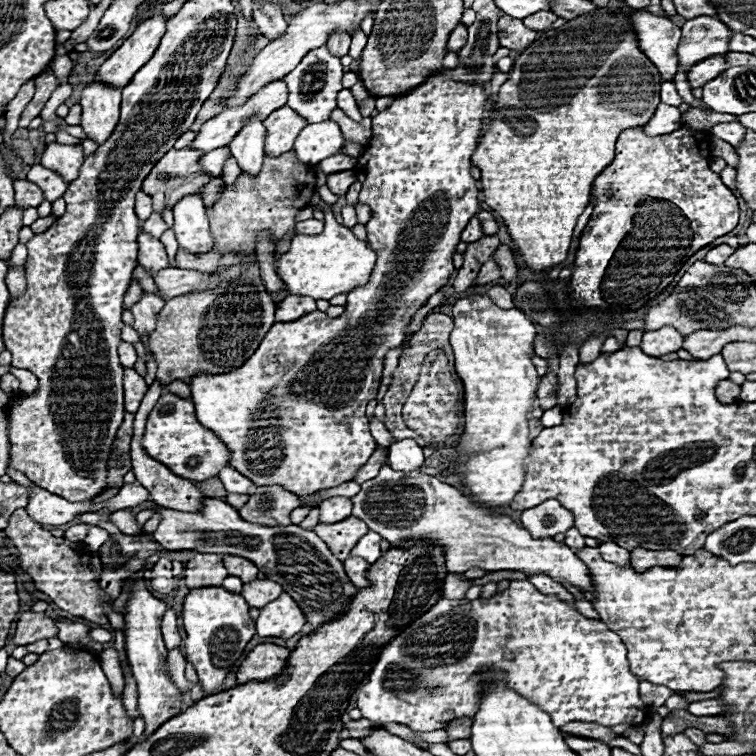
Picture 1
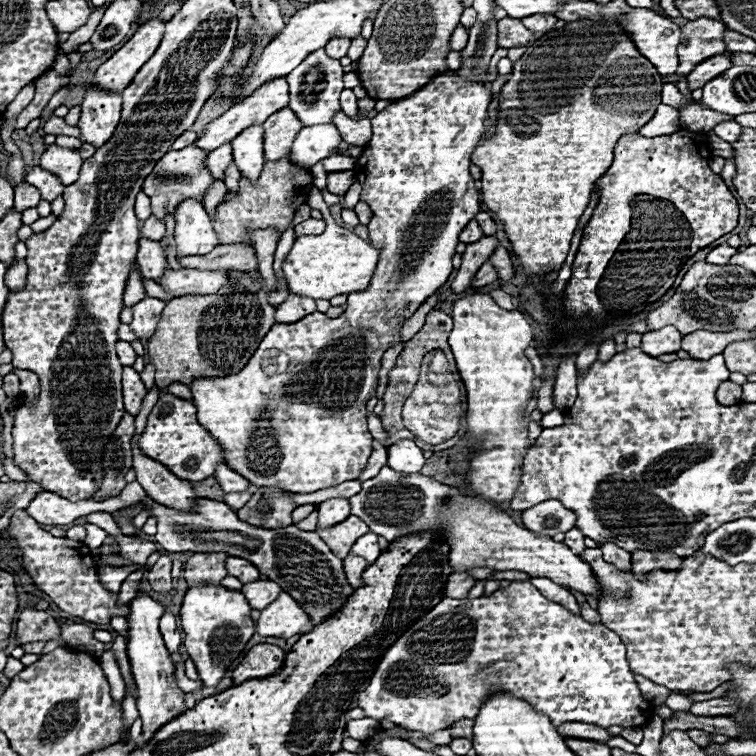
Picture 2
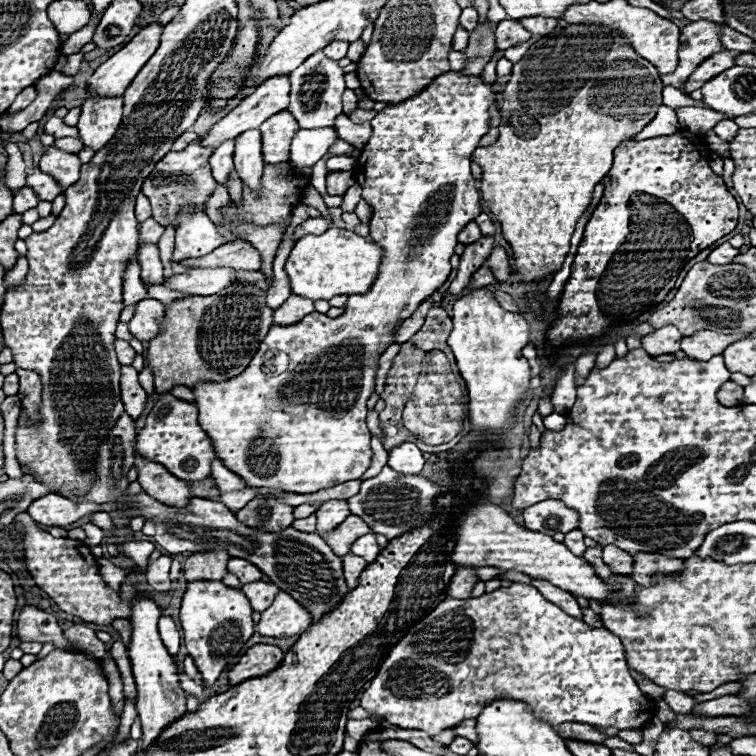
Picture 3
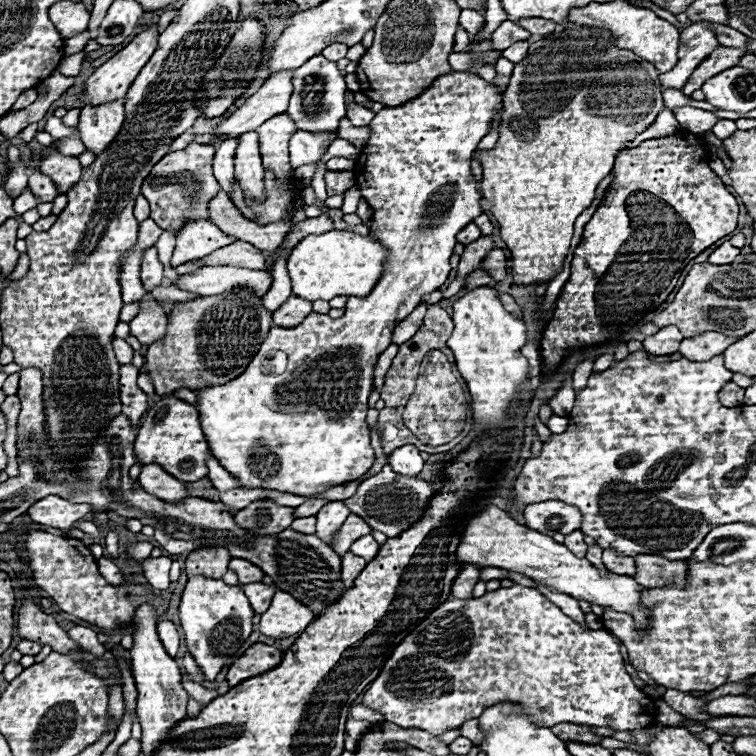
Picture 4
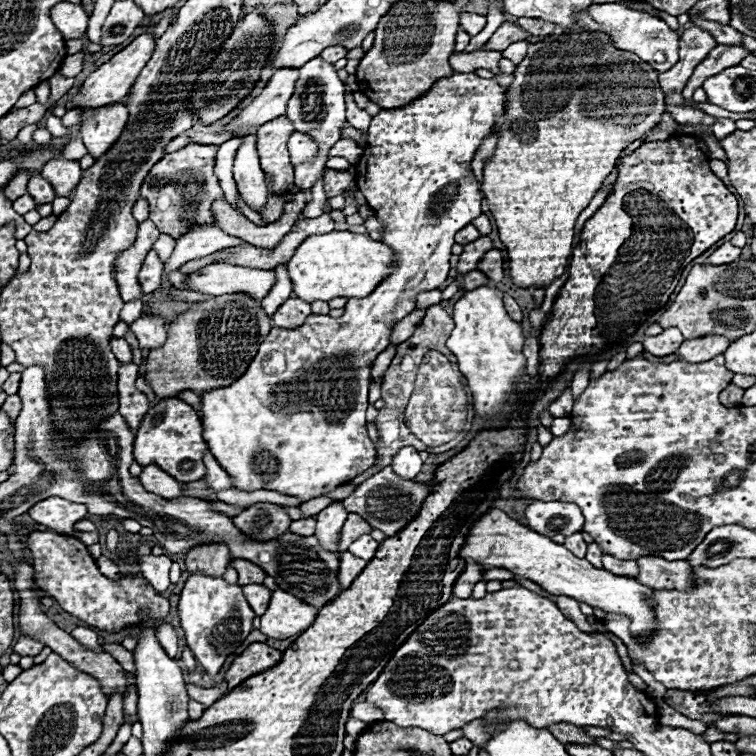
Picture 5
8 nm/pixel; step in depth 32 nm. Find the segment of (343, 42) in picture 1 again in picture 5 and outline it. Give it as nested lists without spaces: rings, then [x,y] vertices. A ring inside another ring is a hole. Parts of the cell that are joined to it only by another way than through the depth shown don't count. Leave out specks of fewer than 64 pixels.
[[[330,46],[330,48],[322,50],[322,54],[320,54],[320,58],[322,58],[324,62],[328,62],[328,64],[334,64],[336,60],[340,60],[340,58],[344,58],[344,56],[346,56],[346,50],[344,50],[344,48],[338,48],[338,46]]]

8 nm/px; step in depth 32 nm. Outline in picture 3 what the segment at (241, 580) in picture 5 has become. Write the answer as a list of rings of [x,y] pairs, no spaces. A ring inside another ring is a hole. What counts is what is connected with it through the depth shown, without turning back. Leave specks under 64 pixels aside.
[[[230,558],[228,560],[228,570],[232,574],[236,574],[240,578],[242,584],[248,582],[258,582],[262,578],[262,572],[258,568],[254,568],[254,564],[250,564],[248,560],[238,560],[238,558]]]

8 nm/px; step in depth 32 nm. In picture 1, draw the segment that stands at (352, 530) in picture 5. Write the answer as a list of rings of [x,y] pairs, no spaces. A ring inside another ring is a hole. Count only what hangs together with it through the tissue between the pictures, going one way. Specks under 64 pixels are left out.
[[[348,516],[336,524],[318,524],[314,532],[328,544],[338,560],[346,560],[346,556],[350,556],[350,548],[354,548],[354,544],[368,532],[368,528],[356,516]]]

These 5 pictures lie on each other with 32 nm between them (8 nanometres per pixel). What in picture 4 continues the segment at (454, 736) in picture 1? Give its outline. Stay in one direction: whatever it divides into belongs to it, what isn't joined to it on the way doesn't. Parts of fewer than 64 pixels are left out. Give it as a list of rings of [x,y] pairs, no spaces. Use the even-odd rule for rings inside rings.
[[[468,720],[468,722],[462,724],[462,728],[458,728],[458,730],[460,730],[460,734],[462,734],[464,738],[468,738],[474,746],[480,746],[482,740],[484,740],[484,734],[482,734],[482,730],[480,730],[480,726],[478,726],[478,720]]]

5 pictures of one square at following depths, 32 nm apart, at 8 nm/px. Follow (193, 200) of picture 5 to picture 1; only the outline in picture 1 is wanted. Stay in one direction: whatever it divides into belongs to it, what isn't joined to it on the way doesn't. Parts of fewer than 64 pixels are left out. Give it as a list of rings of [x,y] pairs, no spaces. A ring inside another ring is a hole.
[[[190,146],[182,148],[182,150],[170,150],[166,152],[166,156],[162,156],[162,160],[158,160],[158,164],[154,166],[154,170],[150,172],[150,176],[146,176],[142,190],[152,198],[152,206],[154,212],[162,214],[164,208],[174,208],[174,204],[178,200],[182,200],[184,196],[190,194],[202,194],[204,186],[212,180],[210,176],[206,176],[206,172],[200,166],[200,158],[204,152],[194,150]]]

